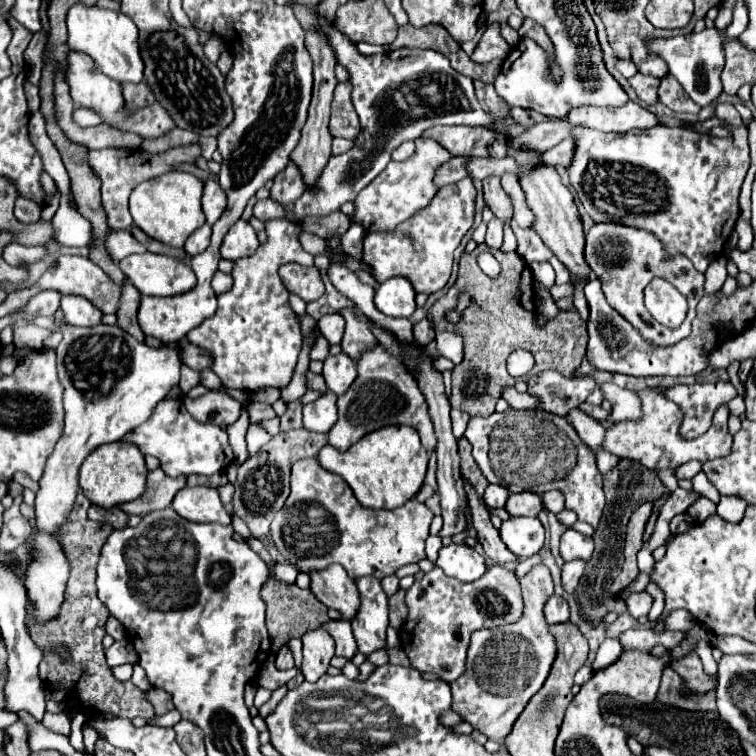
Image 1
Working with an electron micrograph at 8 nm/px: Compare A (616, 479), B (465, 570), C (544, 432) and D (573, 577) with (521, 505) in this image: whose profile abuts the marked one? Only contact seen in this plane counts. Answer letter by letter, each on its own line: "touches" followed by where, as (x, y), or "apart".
A: apart
B: apart
C: touches (524, 490)
D: apart

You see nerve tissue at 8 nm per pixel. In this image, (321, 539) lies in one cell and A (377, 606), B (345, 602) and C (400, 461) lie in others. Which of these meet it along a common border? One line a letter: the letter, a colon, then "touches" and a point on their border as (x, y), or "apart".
A: touches (368, 575)
B: touches (330, 566)
C: touches (354, 492)

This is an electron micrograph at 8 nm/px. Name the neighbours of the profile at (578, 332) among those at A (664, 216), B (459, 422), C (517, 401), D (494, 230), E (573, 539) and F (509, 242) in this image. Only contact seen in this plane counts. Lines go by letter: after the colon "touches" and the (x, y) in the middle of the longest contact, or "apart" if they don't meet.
A: apart
B: touches (463, 410)
C: touches (506, 389)
D: touches (490, 247)
E: apart
F: touches (507, 251)

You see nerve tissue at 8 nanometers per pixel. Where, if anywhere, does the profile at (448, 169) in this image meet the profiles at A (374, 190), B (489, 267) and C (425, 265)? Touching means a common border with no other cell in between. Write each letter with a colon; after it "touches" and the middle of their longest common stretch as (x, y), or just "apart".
A: touches (435, 171)
B: apart
C: touches (453, 182)

